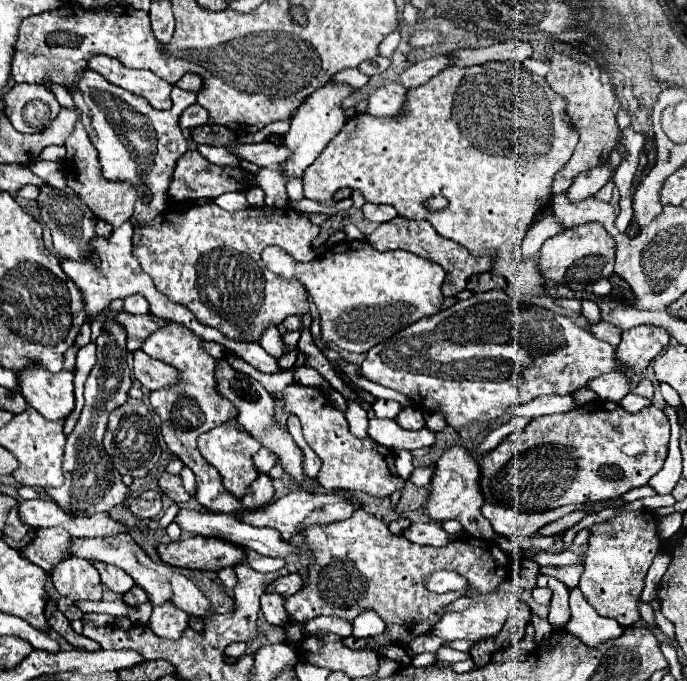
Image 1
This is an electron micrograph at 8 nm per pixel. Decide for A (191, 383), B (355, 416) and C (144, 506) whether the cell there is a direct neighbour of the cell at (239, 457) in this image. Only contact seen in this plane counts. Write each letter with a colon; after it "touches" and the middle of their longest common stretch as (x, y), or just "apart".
A: touches (214, 465)
B: apart
C: apart

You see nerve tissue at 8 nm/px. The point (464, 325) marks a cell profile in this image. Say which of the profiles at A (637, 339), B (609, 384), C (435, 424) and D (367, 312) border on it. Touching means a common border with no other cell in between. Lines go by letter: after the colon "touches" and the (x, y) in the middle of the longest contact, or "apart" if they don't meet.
A: touches (615, 358)
B: touches (599, 375)
C: touches (438, 413)
D: touches (402, 329)

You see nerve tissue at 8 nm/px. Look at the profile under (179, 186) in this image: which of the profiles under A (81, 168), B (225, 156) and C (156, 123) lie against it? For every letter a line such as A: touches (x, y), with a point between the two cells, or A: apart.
A: apart
B: touches (216, 163)
C: touches (173, 175)

